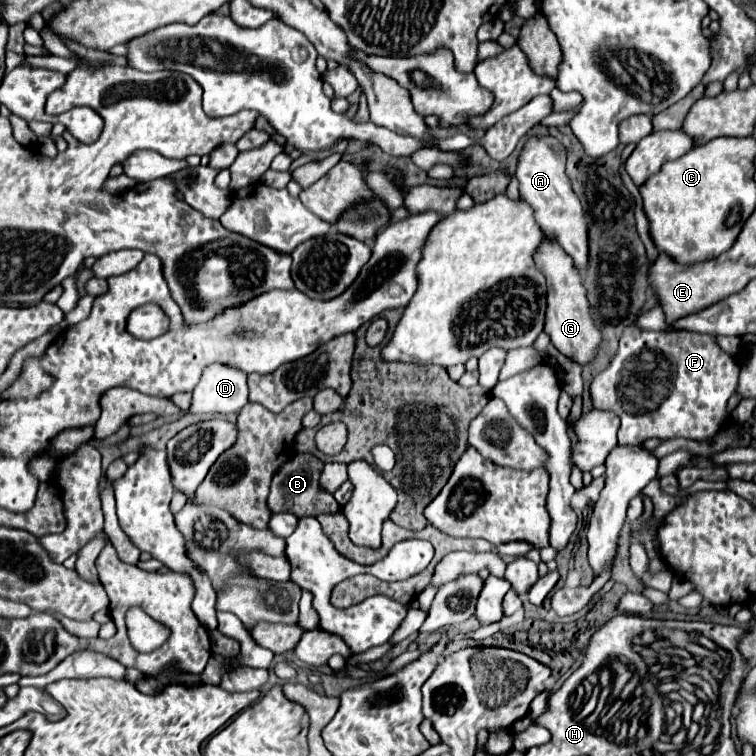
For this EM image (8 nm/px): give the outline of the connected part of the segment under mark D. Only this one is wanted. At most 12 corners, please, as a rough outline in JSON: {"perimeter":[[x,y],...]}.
{"perimeter":[[212,363],[190,413],[234,413],[248,403],[246,373]]}

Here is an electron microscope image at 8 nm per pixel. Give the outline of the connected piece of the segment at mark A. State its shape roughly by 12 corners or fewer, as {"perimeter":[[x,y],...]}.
{"perimeter":[[530,139],[514,177],[546,239],[588,265],[580,199],[548,139]]}

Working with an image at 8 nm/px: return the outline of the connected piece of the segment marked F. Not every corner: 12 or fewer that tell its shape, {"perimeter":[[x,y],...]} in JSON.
{"perimeter":[[630,323],[590,385],[618,445],[712,441],[738,389],[714,335]]}

